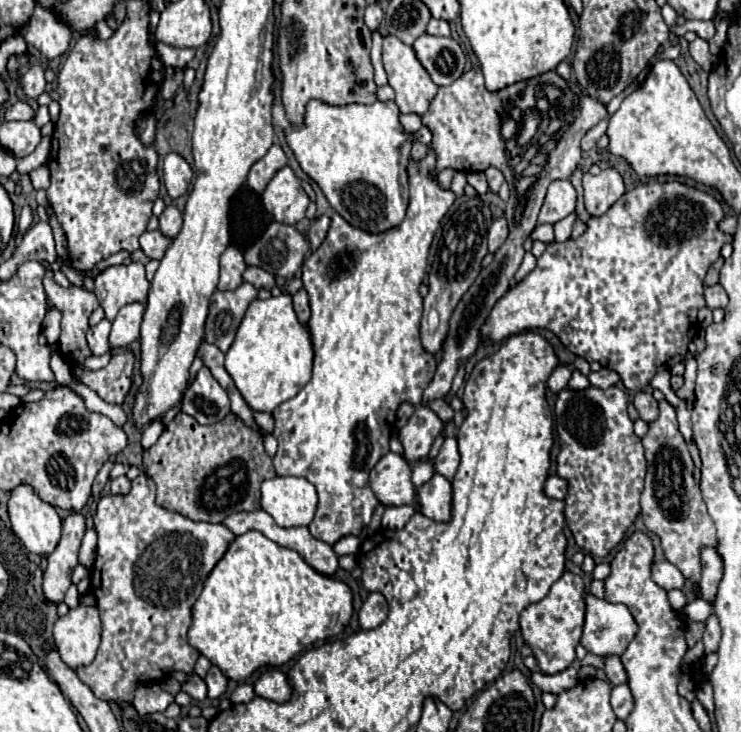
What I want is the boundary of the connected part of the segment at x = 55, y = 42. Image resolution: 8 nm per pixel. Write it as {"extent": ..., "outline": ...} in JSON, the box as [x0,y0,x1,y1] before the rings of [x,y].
{"extent":[24,6,72,60],"outline":[[[36,6],[30,26],[24,34],[26,44],[40,50],[40,54],[48,60],[54,60],[68,50],[70,38],[72,32],[68,26],[62,26],[62,22],[58,22],[58,18],[50,14],[50,10],[42,10],[42,6]]]}

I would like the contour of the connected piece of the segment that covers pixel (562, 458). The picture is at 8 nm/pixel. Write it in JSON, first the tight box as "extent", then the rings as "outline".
{"extent":[554,386,646,556],"outline":[[[588,386],[586,390],[560,390],[554,406],[556,432],[560,452],[556,456],[556,474],[568,482],[568,494],[564,498],[564,518],[576,540],[576,544],[592,556],[608,556],[626,536],[628,528],[640,514],[640,494],[646,476],[646,458],[640,438],[634,434],[634,422],[626,412],[628,398],[618,386],[606,390]]]}

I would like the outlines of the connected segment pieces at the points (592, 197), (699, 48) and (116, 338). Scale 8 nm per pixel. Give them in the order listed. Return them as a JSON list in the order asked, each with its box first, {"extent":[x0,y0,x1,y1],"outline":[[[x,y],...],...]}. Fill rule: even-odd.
[{"extent":[582,168,624,216],"outline":[[[606,168],[598,176],[586,172],[582,178],[582,188],[584,206],[590,216],[602,216],[624,194],[622,176],[614,168]]]},{"extent":[690,38,718,72],"outline":[[[696,38],[692,44],[690,44],[690,56],[706,70],[710,72],[712,66],[714,66],[718,61],[718,56],[712,56],[709,50],[709,44],[707,41]]]},{"extent":[110,304,144,350],"outline":[[[130,304],[130,306],[124,306],[116,320],[112,322],[112,330],[110,330],[110,348],[112,350],[118,350],[118,348],[126,348],[130,342],[134,342],[140,334],[140,322],[142,322],[142,310],[144,310],[144,304]]]}]

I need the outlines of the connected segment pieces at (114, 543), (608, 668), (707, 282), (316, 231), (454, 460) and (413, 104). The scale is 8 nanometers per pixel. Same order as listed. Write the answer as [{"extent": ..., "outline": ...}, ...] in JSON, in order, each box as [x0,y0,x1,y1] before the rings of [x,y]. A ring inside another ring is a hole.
[{"extent":[78,474,234,702],"outline":[[[140,474],[132,480],[132,488],[128,494],[104,496],[98,502],[98,510],[94,516],[98,546],[96,562],[90,572],[90,590],[98,600],[96,606],[102,620],[102,640],[94,662],[90,666],[78,668],[78,678],[88,684],[90,690],[102,700],[132,702],[134,690],[140,682],[160,682],[164,676],[168,676],[170,670],[188,674],[184,692],[188,692],[194,700],[204,700],[208,696],[206,682],[194,672],[194,664],[200,654],[186,640],[186,632],[190,628],[190,606],[196,602],[198,594],[202,592],[202,582],[208,578],[216,562],[224,556],[234,534],[224,524],[194,522],[178,512],[170,512],[158,506],[154,502],[154,490],[154,480],[146,474]],[[154,626],[166,628],[166,642],[156,644],[154,640],[150,640]]]},{"extent":[604,658,628,686],"outline":[[[606,658],[604,662],[606,662],[604,672],[606,672],[606,676],[608,676],[608,680],[610,680],[612,686],[618,686],[618,684],[626,684],[628,682],[628,674],[626,674],[620,658]]]},{"extent":[703,257,724,287],"outline":[[[720,257],[718,262],[714,262],[714,264],[708,268],[708,274],[706,274],[706,278],[704,278],[703,282],[704,287],[712,286],[712,284],[718,282],[718,272],[720,272],[720,268],[722,268],[723,264],[724,258]]]},{"extent":[308,216,330,250],"outline":[[[320,216],[312,222],[312,226],[308,230],[308,240],[312,244],[312,250],[316,250],[322,244],[322,240],[326,238],[328,228],[330,228],[330,218],[328,216]]]},{"extent":[420,438,458,480],"outline":[[[446,438],[438,456],[434,460],[430,460],[428,456],[426,458],[420,458],[422,462],[432,462],[434,464],[434,472],[442,474],[446,480],[452,480],[456,470],[458,470],[458,444],[456,444],[456,438]]]},{"extent":[384,36,438,116],"outline":[[[386,36],[384,38],[384,68],[388,74],[388,84],[396,90],[396,104],[398,104],[400,112],[422,116],[428,110],[430,102],[434,100],[438,86],[434,86],[434,82],[430,82],[430,76],[426,74],[426,70],[422,70],[422,64],[418,62],[412,46],[406,46],[402,40],[398,40],[394,36]]]}]

